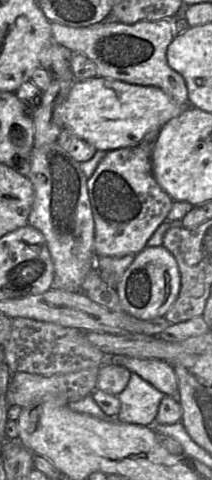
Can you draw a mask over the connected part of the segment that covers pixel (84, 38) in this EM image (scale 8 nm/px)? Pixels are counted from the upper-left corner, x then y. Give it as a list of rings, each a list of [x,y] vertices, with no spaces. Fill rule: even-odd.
[[[113,20],[83,28],[51,23],[53,41],[72,53],[86,56],[96,65],[97,76],[115,79],[140,86],[154,86],[163,90],[172,101],[181,106],[190,106],[184,78],[167,63],[167,48],[174,39],[173,22],[143,20],[124,24]]]

